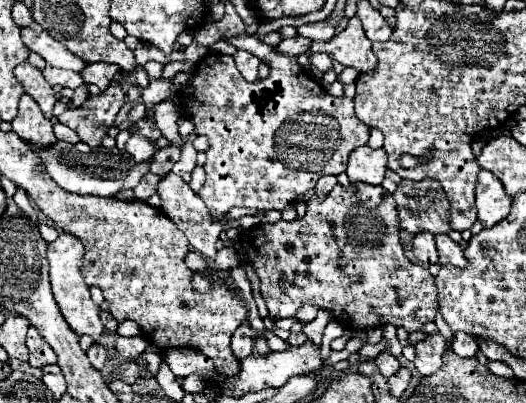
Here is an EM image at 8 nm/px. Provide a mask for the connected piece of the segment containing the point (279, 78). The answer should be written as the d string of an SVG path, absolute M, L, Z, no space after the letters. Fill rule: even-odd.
M252 35L232 37L228 41L238 49L250 51L260 61L266 61L270 65L270 75L266 79L248 83L238 73L234 57L218 53L206 55L192 71L190 83L180 91L180 103L184 111L188 111L194 131L210 141L206 151L208 159L204 165L206 183L198 195L214 217L226 215L232 207L282 211L298 195L310 191L322 173L342 173L346 169L350 151L368 143L370 127L356 117L352 99L338 99L324 93L324 89L306 75L306 69L296 63L296 57L280 55ZM302 113L330 113L330 117L334 117L334 125L338 125L338 149L334 149L334 157L326 161L326 169L322 169L322 173L310 173L310 169L290 169L286 161L278 161L274 133L278 133L278 127L286 125L286 121L302 117Z

